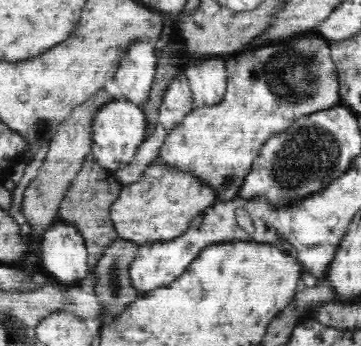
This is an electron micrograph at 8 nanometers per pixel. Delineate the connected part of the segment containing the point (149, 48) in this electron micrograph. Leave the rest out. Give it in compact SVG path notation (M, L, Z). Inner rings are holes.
M142 41L132 45L128 49L127 55L120 61L119 69L113 76L114 82L116 82L118 88L120 88L122 98L138 107L142 106L142 104L148 100L153 85L156 72L156 46L156 44Z

